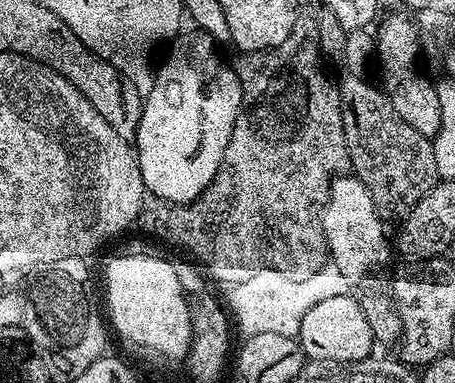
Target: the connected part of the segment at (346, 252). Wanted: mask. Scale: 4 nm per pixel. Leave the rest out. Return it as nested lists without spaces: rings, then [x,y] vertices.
[[[340,175],[334,178],[322,211],[320,231],[326,239],[329,260],[346,280],[360,281],[366,273],[382,268],[389,261],[392,245],[388,243],[385,224],[375,209],[371,195],[357,177]]]

